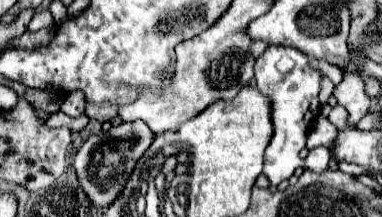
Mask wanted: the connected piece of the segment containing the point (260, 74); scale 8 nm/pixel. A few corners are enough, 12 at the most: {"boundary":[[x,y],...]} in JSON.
{"boundary":[[271,44],[255,82],[271,102],[263,174],[277,186],[301,164],[321,72]]}

